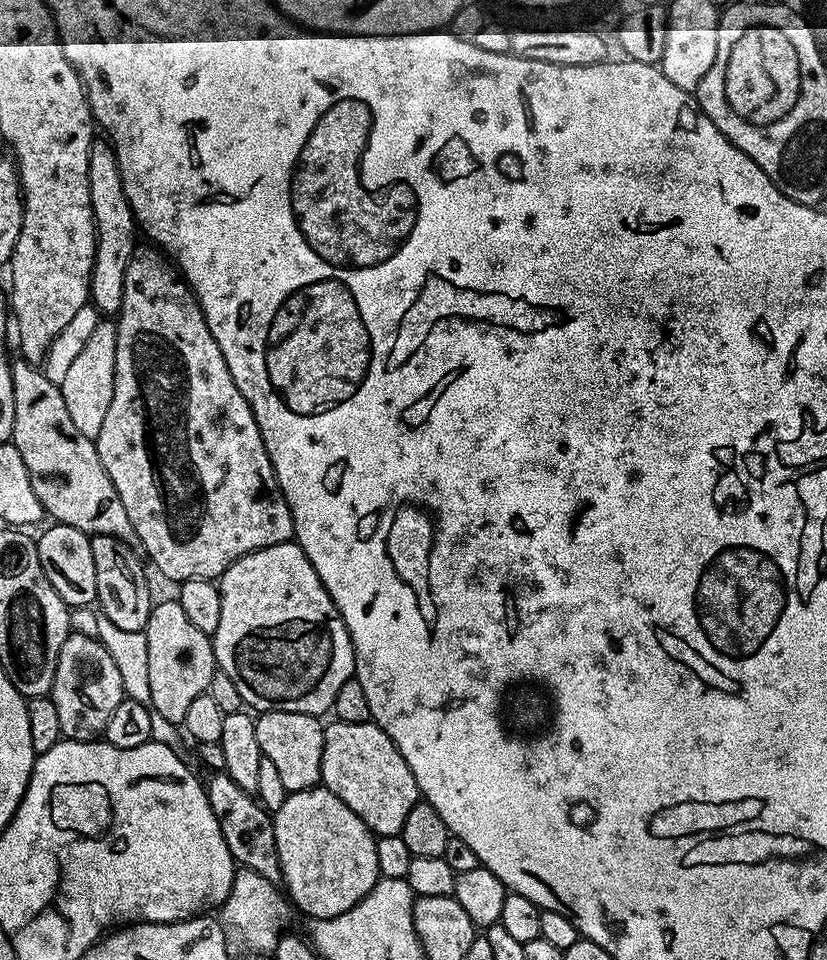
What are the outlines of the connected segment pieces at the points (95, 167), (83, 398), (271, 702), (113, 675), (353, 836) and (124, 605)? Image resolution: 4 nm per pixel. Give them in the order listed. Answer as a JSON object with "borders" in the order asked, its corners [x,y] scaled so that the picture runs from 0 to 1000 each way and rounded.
{"borders":[[[[112,145],[106,166],[106,184],[109,185],[109,215],[114,219],[116,232],[116,267],[106,307],[110,320],[117,325],[140,327],[148,319],[152,277],[157,273],[160,261],[167,257],[167,250],[164,250],[167,234],[164,224],[160,222],[160,216],[152,206],[152,198],[148,196],[148,181],[143,177],[140,158],[129,145]]],[[[122,332],[119,340],[114,340],[114,345],[109,347],[109,352],[104,360],[99,360],[99,366],[89,372],[89,377],[83,381],[80,394],[75,394],[73,399],[73,409],[75,416],[80,418],[80,428],[85,431],[91,446],[97,451],[104,452],[104,456],[115,458],[123,448],[123,440],[128,435],[128,427],[133,423],[133,415],[138,415],[138,390],[140,389],[140,361],[143,352],[140,351],[140,340],[134,332]]],[[[357,565],[337,567],[288,581],[288,585],[283,585],[264,601],[264,611],[268,623],[268,645],[264,647],[264,656],[254,664],[256,676],[261,682],[262,697],[274,702],[282,708],[283,715],[288,715],[288,723],[293,723],[296,734],[301,739],[310,738],[311,743],[326,740],[356,740],[360,744],[375,744],[385,747],[391,747],[392,742],[400,743],[404,727],[409,727],[409,719],[414,719],[416,711],[427,707],[430,699],[430,678],[426,672],[418,648],[411,643],[411,638],[404,631],[394,610],[389,610],[380,590],[375,590],[363,568]]],[[[83,657],[70,681],[60,722],[70,740],[70,752],[79,771],[114,771],[125,764],[133,744],[151,729],[148,705],[133,679],[115,661]]],[[[391,819],[349,825],[346,835],[329,850],[331,877],[336,877],[336,896],[341,902],[342,924],[347,934],[359,942],[372,956],[393,958],[423,948],[461,916],[455,889],[456,872],[441,860],[438,852],[414,835],[400,823]]],[[[112,558],[111,572],[116,603],[115,628],[121,629],[120,636],[146,656],[173,658],[184,639],[186,622],[179,609],[179,600],[174,597],[175,584],[170,576],[151,563],[137,558]]]]}

